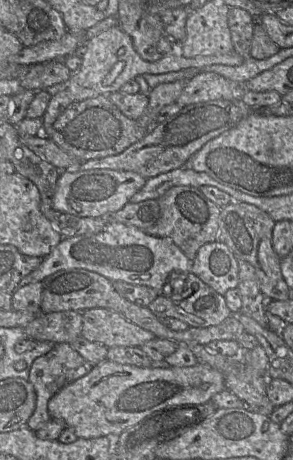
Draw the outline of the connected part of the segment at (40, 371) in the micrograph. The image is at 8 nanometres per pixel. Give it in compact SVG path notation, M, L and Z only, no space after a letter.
M69 343L55 344L47 354L36 358L30 366L28 378L36 393L36 407L27 422L27 427L35 432L50 421L52 418L48 412L49 400L62 388L88 374L93 367L94 365L85 360Z

